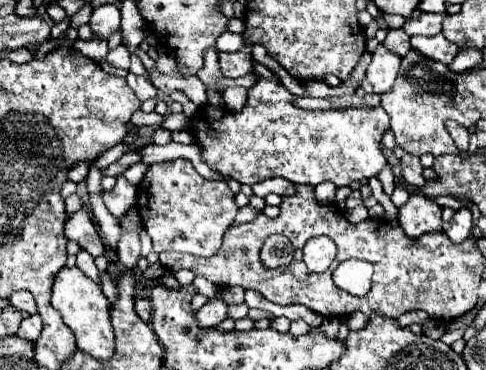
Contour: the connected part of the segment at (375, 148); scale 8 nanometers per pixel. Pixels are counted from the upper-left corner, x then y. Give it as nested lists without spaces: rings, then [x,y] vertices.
[[[254,59],[252,67],[258,81],[248,89],[242,111],[208,103],[204,109],[198,107],[198,113],[190,119],[190,133],[196,145],[202,147],[202,161],[208,167],[246,185],[268,177],[284,177],[302,185],[332,181],[336,187],[346,187],[382,171],[386,159],[380,153],[380,139],[390,127],[390,119],[382,107],[348,107],[336,111],[300,109],[296,97],[268,67]]]

